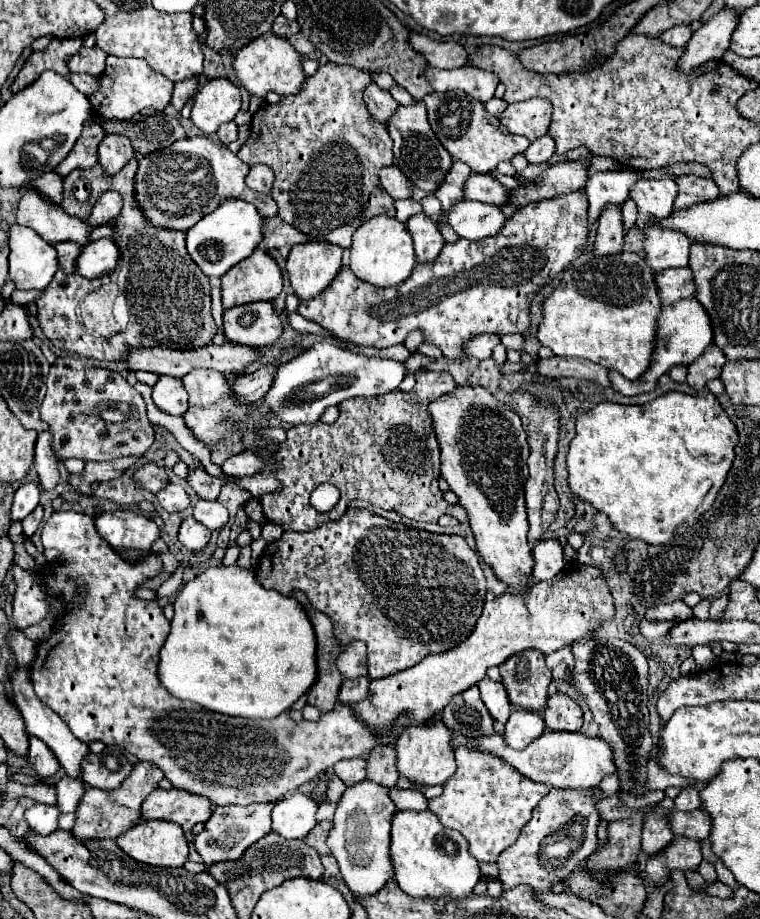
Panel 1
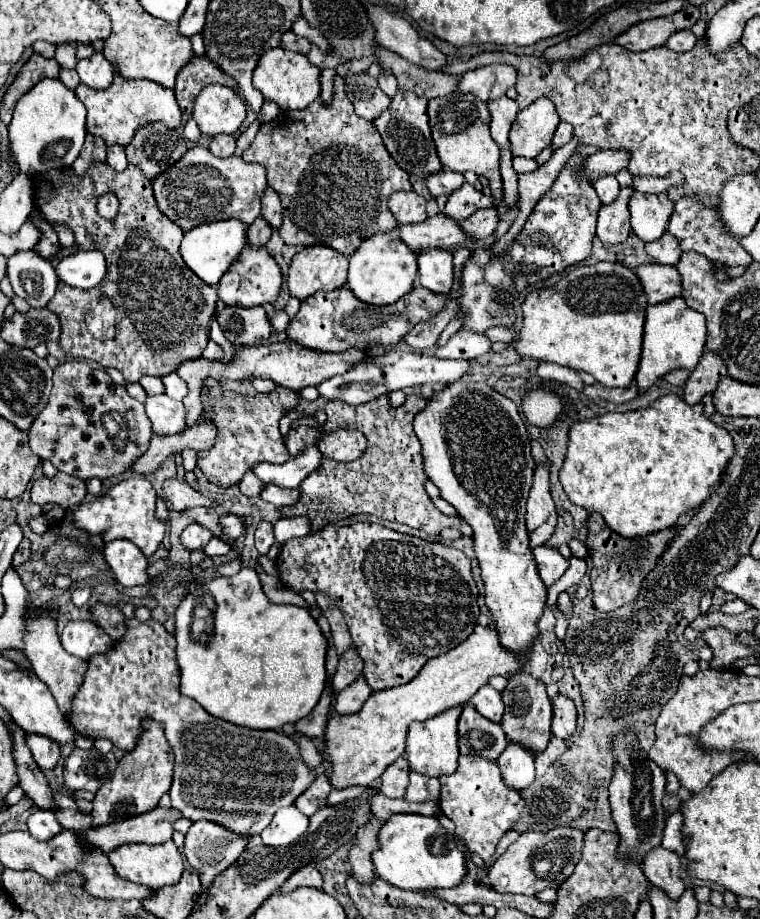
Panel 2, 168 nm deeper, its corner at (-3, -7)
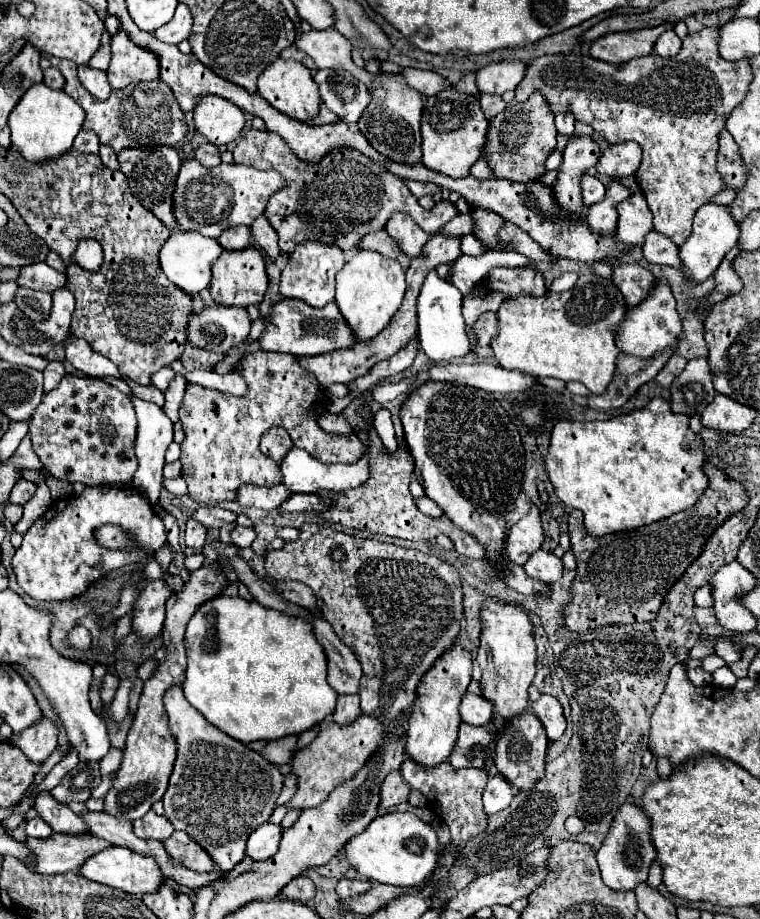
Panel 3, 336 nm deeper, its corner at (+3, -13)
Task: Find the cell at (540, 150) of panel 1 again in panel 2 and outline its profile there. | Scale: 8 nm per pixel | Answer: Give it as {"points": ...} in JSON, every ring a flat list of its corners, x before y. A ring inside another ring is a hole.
{"points":[[561,121,555,131,555,137,553,137,553,147,563,147,571,137,573,137,573,127,569,127,565,121]]}

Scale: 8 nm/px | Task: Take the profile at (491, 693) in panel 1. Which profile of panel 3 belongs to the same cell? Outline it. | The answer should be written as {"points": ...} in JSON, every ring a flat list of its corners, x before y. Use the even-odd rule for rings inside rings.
{"points":[[465,693,459,711,461,711,461,719,475,727,489,727,493,721,493,703,483,695]]}

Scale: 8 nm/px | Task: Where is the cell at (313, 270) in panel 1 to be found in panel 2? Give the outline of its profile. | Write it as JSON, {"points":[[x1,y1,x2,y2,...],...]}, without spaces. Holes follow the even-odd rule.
{"points":[[325,245,303,247,289,265,289,293,301,301,317,291,335,291,347,281,347,257]]}

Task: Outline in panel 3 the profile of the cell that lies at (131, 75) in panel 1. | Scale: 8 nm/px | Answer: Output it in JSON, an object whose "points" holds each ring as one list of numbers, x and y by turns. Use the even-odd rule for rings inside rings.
{"points":[[51,59,51,65,57,67,67,85,63,91,71,95,87,113,83,121,83,129,97,133,103,145,109,145,119,153,125,147,141,147,141,145,177,145,187,137,187,123,183,111,179,109,173,91,163,81,145,81,127,85,127,89,117,89,111,93,107,101,99,101,91,97,91,93,79,83,75,73,75,63,67,59]]}

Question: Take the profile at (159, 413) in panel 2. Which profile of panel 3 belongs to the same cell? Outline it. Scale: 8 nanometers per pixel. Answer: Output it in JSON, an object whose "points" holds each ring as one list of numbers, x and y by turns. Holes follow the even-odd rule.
{"points":[[113,377,101,378,105,382,117,387,121,392,131,397,131,403,135,407,137,419,139,419,139,429,137,429,137,441,135,441,135,455,139,459,139,469,133,477,133,485,139,489,139,493,143,493,143,497,147,497,151,501,151,505,157,505,161,487,163,487,163,465,165,465,165,451,169,447,169,443,173,441,173,421,165,415,163,407,155,405,155,403,147,403,141,401,139,397,133,397,130,387,122,379]]}

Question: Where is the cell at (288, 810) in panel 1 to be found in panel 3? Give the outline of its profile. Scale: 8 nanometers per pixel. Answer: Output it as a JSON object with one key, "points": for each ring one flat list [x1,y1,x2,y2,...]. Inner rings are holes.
{"points":[[265,823,259,829,255,829,247,841,247,855,261,861,271,857,273,853,277,853,281,837,283,837,283,827,281,825,273,825,273,823]]}

